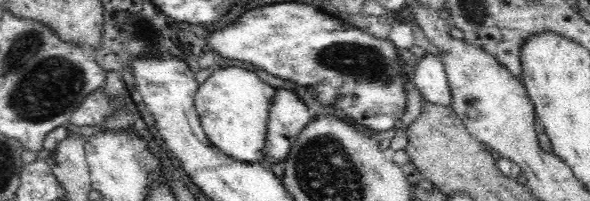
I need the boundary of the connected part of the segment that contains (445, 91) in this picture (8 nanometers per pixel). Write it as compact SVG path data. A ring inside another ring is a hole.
M426 51L425 53L426 56L412 69L412 81L424 100L450 109L452 92L448 86L444 65L439 57Z

